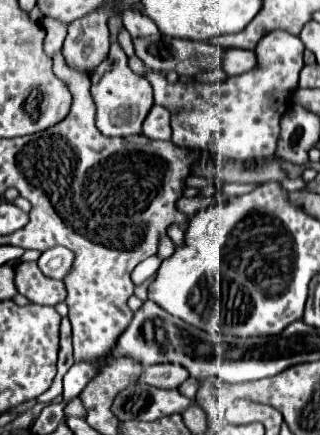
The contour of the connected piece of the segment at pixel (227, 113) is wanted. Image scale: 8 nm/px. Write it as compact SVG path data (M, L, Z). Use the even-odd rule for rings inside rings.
M272 31L262 41L256 45L256 55L258 55L258 67L254 71L228 77L224 83L182 83L178 81L176 85L170 85L162 73L150 73L146 79L154 87L154 103L164 105L172 113L172 141L178 147L188 147L188 149L206 149L230 159L246 161L246 159L256 159L256 157L266 157L274 155L278 147L278 137L280 137L280 117L288 107L288 95L298 87L298 73L304 67L304 45L300 37L286 33L286 31Z

